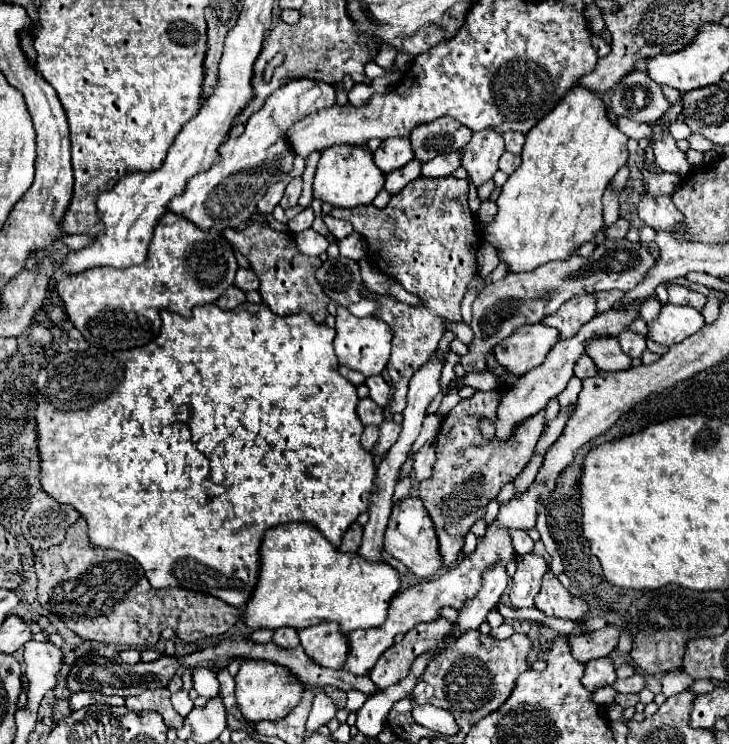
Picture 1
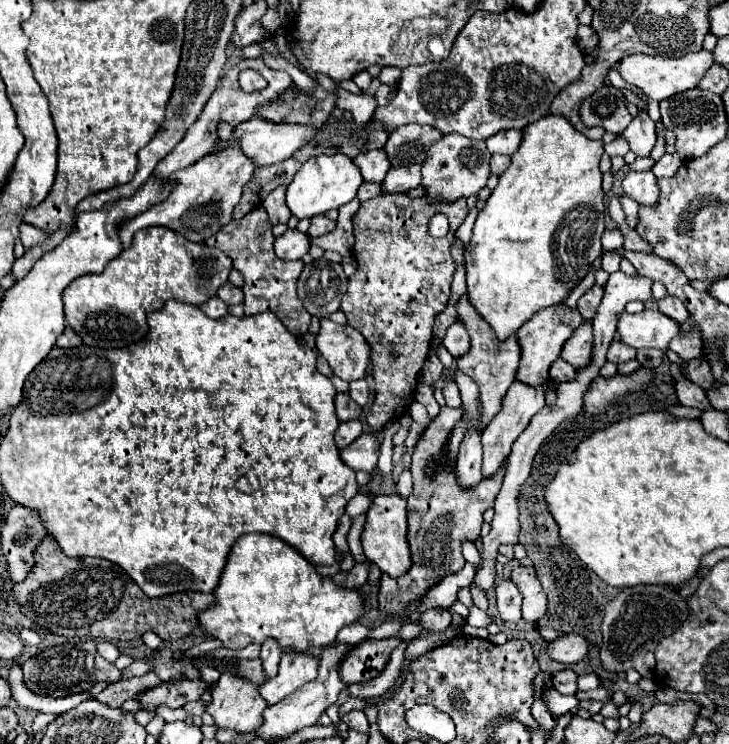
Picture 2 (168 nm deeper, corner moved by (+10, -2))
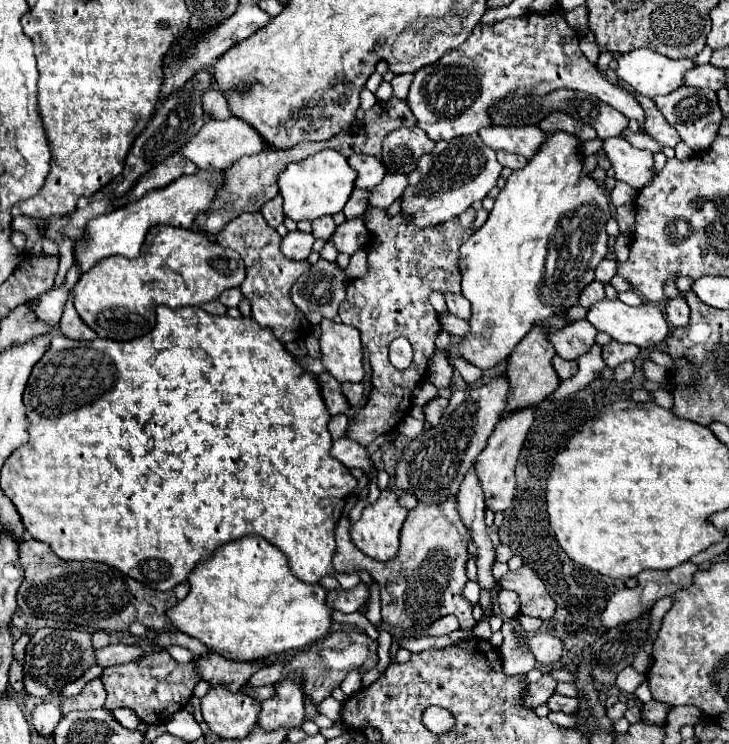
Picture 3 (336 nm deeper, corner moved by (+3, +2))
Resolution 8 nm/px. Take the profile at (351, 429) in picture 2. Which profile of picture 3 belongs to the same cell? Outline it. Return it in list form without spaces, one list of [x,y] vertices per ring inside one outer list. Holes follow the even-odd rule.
[[[332,415],[330,421],[328,421],[328,431],[332,435],[332,439],[340,439],[344,437],[346,433],[346,427],[348,427],[348,417],[346,415]]]

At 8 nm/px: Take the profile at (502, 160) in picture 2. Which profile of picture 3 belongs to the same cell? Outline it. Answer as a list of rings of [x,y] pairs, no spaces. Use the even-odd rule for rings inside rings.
[[[498,151],[498,161],[504,165],[504,167],[510,167],[510,169],[522,169],[528,159],[524,155],[518,155],[518,153],[508,153],[508,151]]]

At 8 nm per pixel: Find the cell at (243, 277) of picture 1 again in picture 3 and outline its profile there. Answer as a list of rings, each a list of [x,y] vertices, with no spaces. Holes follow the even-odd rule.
[[[228,289],[218,297],[226,307],[238,307],[242,301],[242,293],[238,289]]]

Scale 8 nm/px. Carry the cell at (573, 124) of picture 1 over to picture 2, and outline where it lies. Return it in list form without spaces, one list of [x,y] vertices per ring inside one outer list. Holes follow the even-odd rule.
[[[545,115],[541,121],[535,121],[533,125],[527,125],[523,129],[523,141],[517,149],[517,153],[511,157],[511,165],[509,169],[499,177],[497,187],[493,189],[491,197],[487,199],[485,207],[479,211],[479,217],[475,221],[473,227],[473,237],[469,241],[467,253],[465,253],[465,269],[467,269],[467,295],[471,299],[471,303],[475,305],[477,313],[493,327],[495,335],[499,341],[505,341],[509,335],[517,333],[517,329],[539,309],[549,307],[549,305],[557,305],[563,301],[565,295],[569,295],[569,291],[589,273],[589,267],[601,253],[601,235],[605,231],[605,205],[603,205],[603,191],[601,191],[601,171],[599,171],[599,161],[603,155],[603,141],[591,141],[587,139],[583,133],[579,133],[571,121],[563,115]]]

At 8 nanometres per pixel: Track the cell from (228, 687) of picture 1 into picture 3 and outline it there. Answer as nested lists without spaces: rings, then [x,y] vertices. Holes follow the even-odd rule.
[[[156,651],[144,655],[138,661],[106,667],[102,669],[100,679],[108,695],[104,709],[114,711],[118,707],[128,707],[140,717],[140,721],[154,725],[168,721],[180,707],[184,707],[190,701],[194,687],[202,677],[194,661],[180,665],[166,651]]]

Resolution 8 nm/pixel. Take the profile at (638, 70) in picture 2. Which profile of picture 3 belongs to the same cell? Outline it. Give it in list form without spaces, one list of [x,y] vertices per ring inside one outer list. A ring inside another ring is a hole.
[[[634,49],[620,55],[616,75],[638,95],[656,97],[676,91],[684,81],[684,73],[692,67],[690,59],[674,61],[652,49]]]

